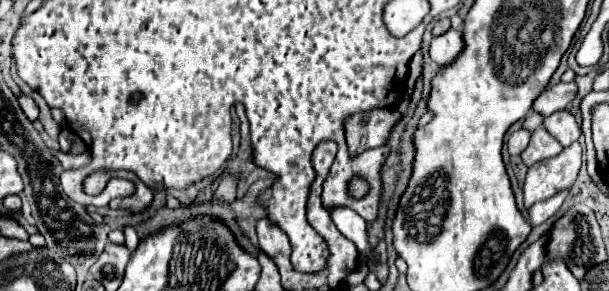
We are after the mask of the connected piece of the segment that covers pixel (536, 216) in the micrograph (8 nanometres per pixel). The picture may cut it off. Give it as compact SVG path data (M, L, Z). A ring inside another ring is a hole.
M562 192L562 194L556 194L556 196L552 196L552 198L536 204L536 206L532 206L532 208L528 210L528 212L530 212L530 224L532 224L532 226L538 226L538 224L546 222L550 216L554 216L556 210L558 210L558 208L562 206L562 202L566 200L566 196L568 196L568 192Z

